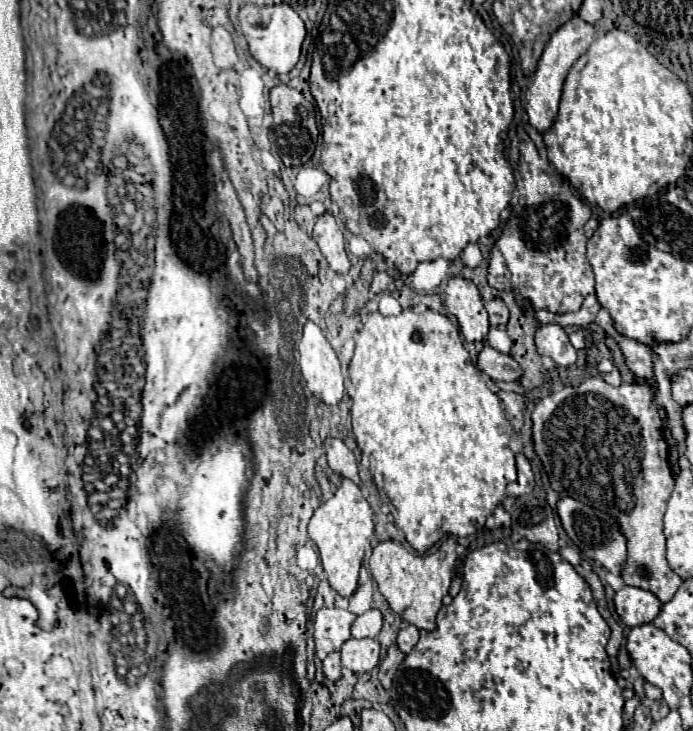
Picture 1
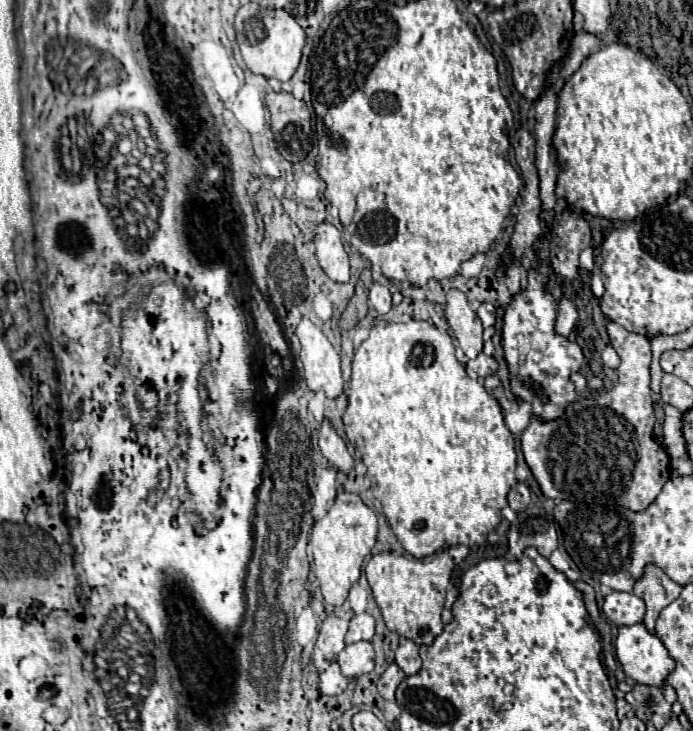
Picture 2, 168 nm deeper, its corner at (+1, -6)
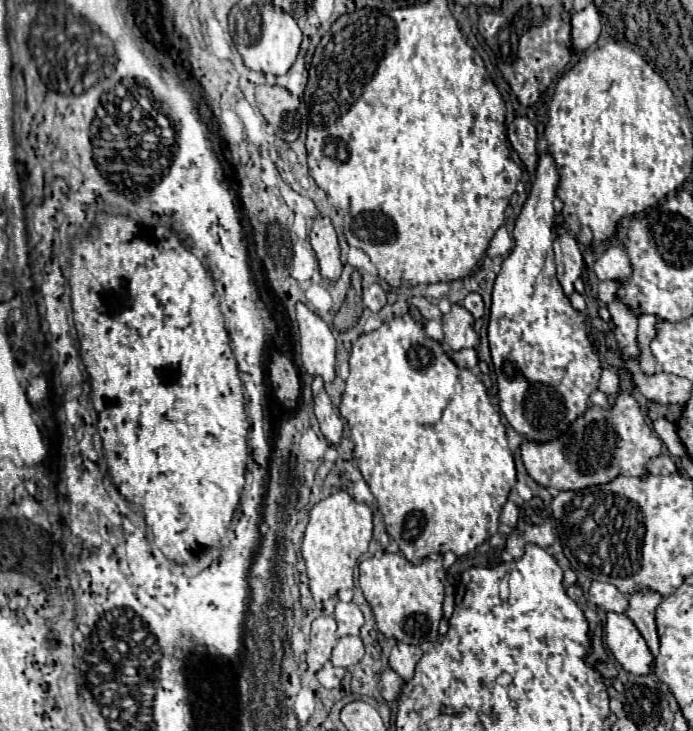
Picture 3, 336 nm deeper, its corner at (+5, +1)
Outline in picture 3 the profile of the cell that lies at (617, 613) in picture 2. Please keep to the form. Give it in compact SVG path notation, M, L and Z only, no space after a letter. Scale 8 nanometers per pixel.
M599 581L591 583L587 599L595 603L599 609L615 611L615 613L625 613L629 603L627 595L623 595L617 587L613 587L611 583L599 583Z

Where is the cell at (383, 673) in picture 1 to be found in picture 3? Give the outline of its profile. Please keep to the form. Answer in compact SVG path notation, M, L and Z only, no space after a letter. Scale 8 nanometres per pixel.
M385 669L385 671L381 673L379 691L381 691L381 697L383 697L385 701L389 701L389 703L395 701L401 687L403 687L403 679L401 679L393 669Z

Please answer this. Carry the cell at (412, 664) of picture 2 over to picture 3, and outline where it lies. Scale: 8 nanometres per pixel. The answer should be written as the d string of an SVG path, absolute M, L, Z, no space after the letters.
M397 643L389 655L389 665L397 675L403 677L403 681L409 681L413 677L415 665L421 659L421 649L407 643Z

